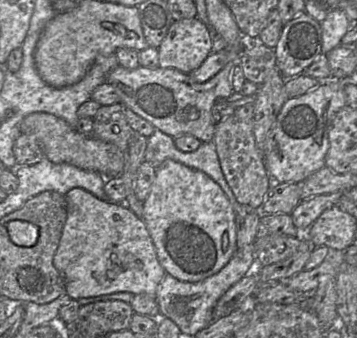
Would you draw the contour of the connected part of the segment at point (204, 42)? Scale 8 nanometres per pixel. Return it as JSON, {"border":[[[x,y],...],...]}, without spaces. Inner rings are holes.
{"border":[[[198,18],[173,21],[158,50],[158,67],[189,74],[211,53],[215,33]]]}

